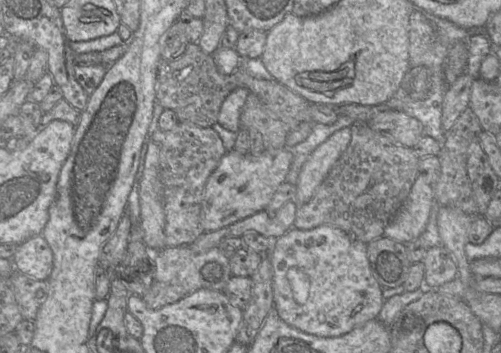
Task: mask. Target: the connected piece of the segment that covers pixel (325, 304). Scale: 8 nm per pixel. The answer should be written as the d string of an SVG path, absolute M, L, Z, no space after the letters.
M329 225L311 230L292 227L272 240L267 254L273 268L273 309L285 323L307 334L338 337L377 319L385 300L372 274L365 243Z

